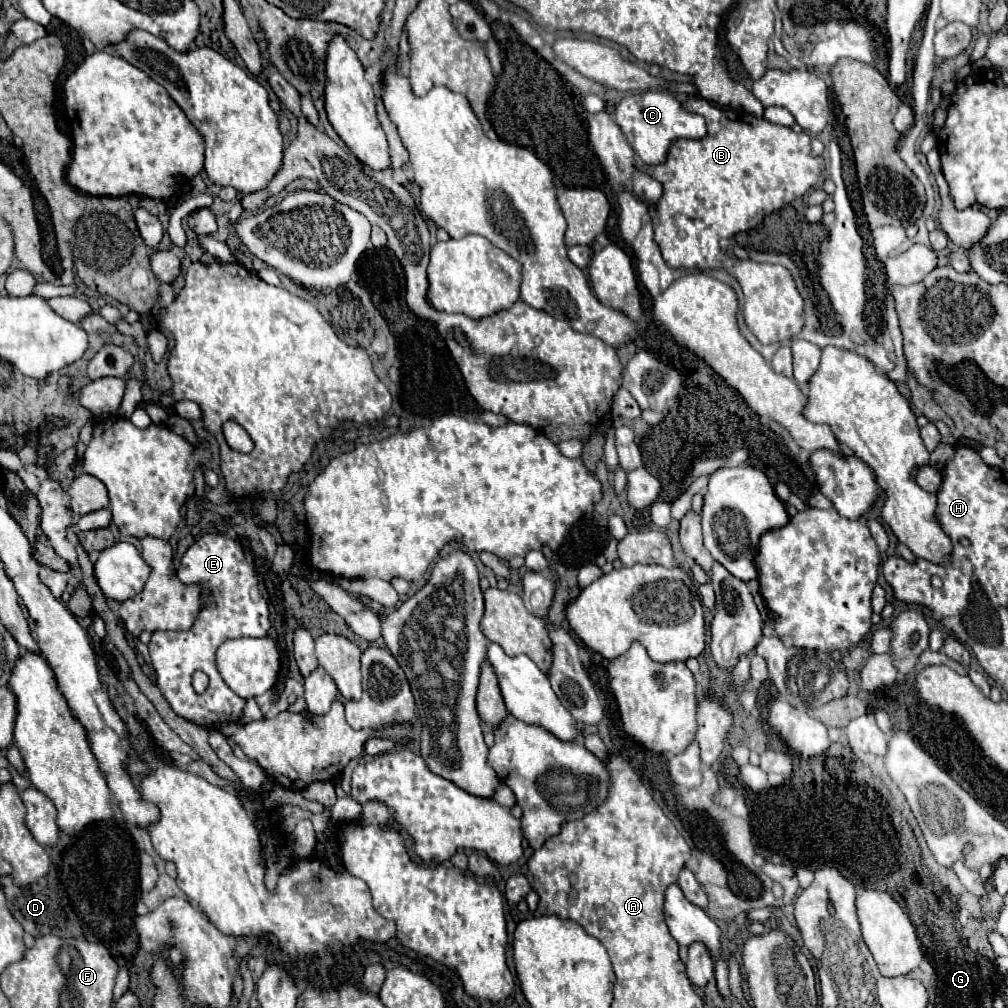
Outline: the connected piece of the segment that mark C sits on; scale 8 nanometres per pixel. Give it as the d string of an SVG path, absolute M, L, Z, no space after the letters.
M646 90L622 98L614 112L616 124L622 128L628 144L640 156L644 164L660 164L668 152L668 146L678 138L704 138L706 124L700 114L686 112L680 102L668 90Z

